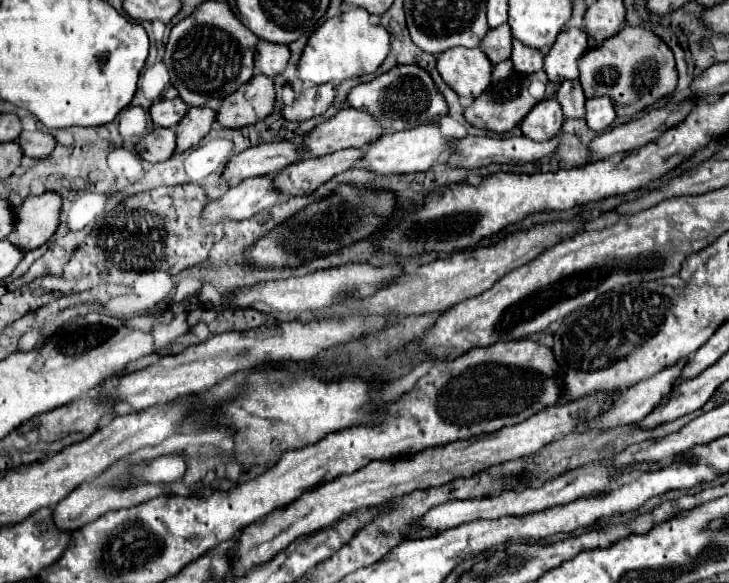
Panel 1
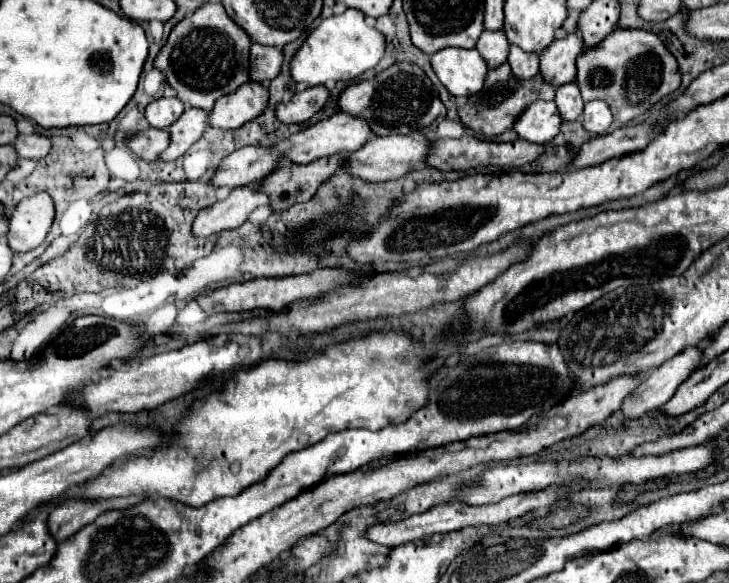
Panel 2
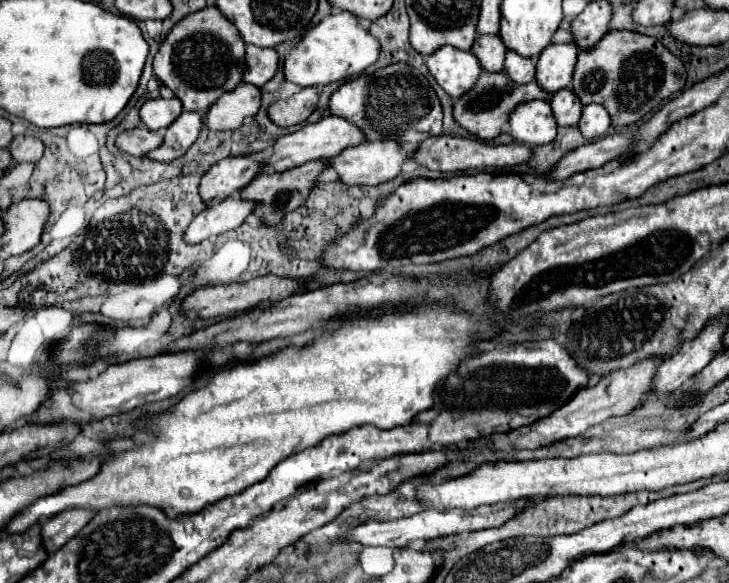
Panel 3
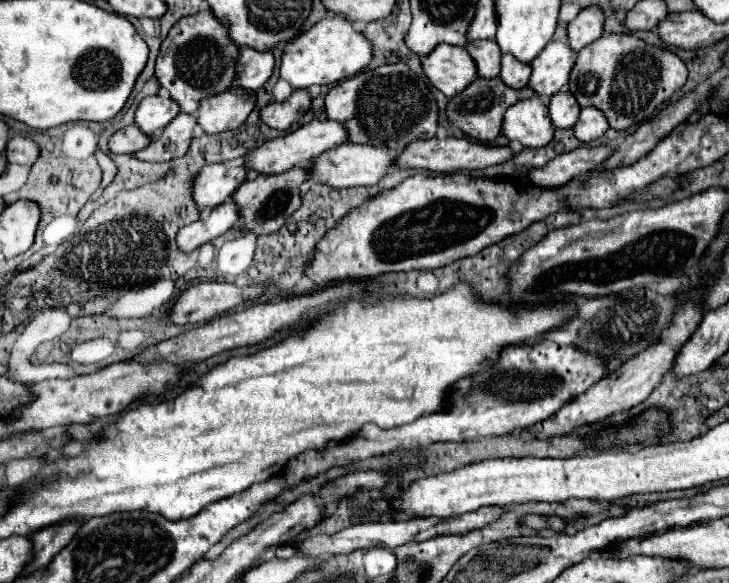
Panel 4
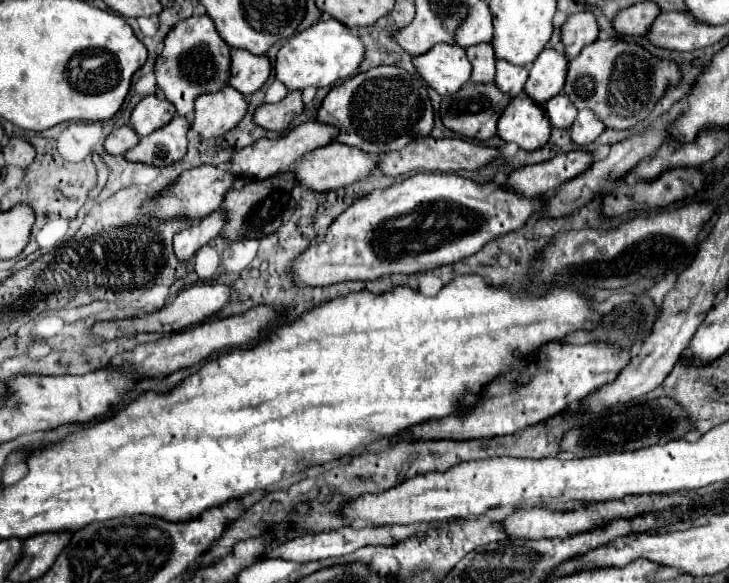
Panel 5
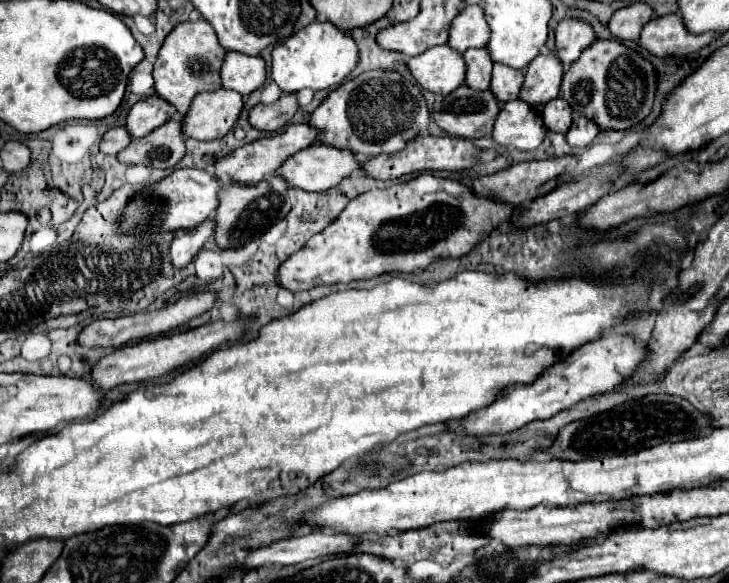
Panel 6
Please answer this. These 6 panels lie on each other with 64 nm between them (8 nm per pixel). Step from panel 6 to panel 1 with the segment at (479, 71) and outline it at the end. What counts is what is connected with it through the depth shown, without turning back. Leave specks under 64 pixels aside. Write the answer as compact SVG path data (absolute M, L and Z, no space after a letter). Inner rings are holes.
M502 24L500 28L492 28L486 32L482 40L482 50L486 52L492 64L508 60L512 52L512 30L508 28L508 24Z

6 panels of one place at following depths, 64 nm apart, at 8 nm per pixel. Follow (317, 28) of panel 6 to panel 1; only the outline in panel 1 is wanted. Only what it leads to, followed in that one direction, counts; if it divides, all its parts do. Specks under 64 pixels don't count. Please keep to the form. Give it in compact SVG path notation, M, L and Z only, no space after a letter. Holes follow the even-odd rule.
M364 8L348 10L336 18L326 20L308 40L298 70L304 82L326 84L326 82L344 82L364 74L374 74L384 58L390 52L390 32L370 22L370 14Z

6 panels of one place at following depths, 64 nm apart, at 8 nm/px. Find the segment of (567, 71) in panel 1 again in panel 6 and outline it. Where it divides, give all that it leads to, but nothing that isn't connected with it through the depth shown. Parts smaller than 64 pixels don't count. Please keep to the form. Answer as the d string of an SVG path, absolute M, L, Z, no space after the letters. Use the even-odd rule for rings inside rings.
M550 52L546 56L536 56L526 70L526 80L520 90L520 98L534 108L544 106L548 100L558 98L562 76L564 64L556 54Z

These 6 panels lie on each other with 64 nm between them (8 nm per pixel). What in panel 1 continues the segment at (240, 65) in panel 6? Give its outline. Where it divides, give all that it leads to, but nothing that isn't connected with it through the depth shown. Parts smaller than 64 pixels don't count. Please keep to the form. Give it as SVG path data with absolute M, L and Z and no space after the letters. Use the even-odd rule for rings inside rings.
M264 40L258 42L256 54L254 54L256 72L274 78L274 76L278 76L278 74L282 74L286 70L288 60L290 60L290 48L288 46L268 44Z

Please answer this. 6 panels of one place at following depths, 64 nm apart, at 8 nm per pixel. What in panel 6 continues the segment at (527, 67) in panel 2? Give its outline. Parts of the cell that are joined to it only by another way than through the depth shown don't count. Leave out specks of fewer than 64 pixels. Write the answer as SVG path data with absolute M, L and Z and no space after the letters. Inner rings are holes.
M494 64L494 74L492 74L490 88L502 104L518 98L522 82L524 82L524 72L522 70L516 72L516 68L508 68L504 64Z

